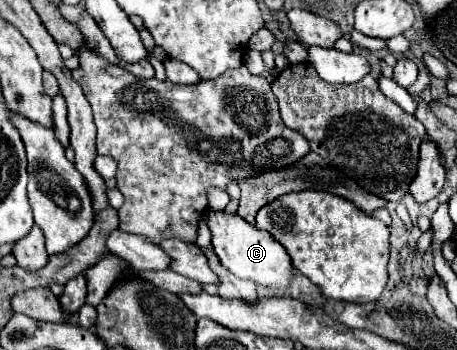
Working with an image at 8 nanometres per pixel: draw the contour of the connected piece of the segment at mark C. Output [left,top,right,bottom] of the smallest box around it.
[205,210,293,288]

